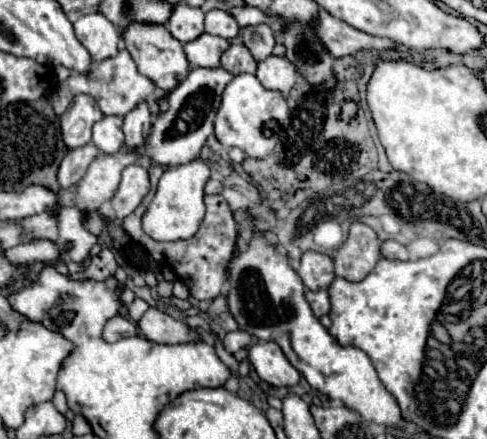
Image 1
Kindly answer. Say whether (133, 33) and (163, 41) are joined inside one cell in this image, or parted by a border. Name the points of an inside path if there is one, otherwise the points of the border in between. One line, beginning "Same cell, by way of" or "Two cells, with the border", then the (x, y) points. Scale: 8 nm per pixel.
Same cell, by way of (148, 37)

